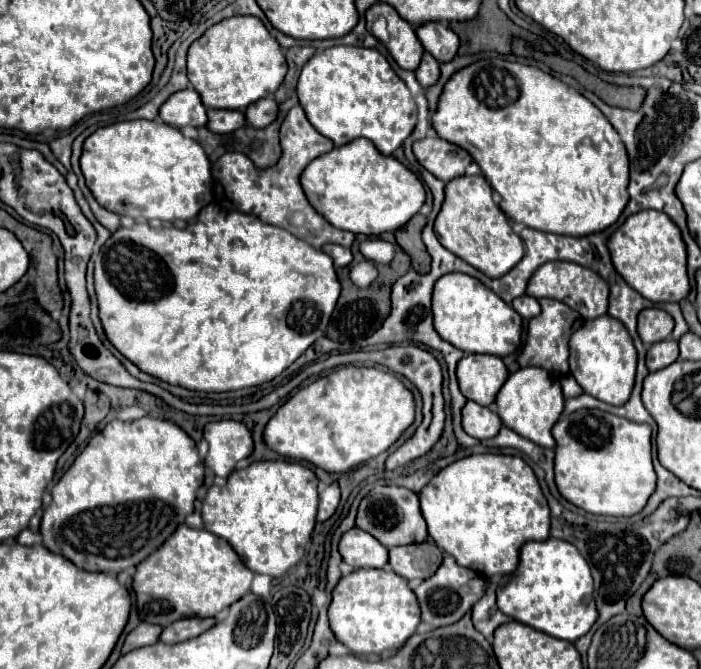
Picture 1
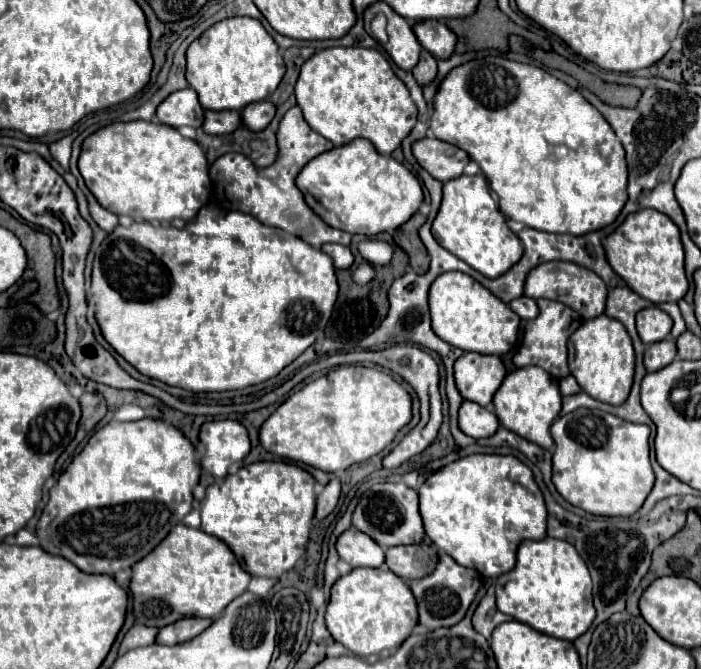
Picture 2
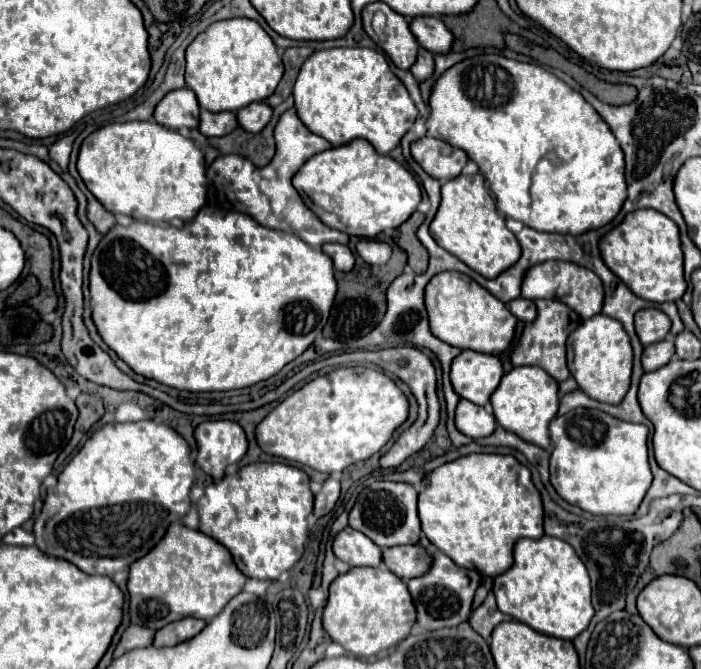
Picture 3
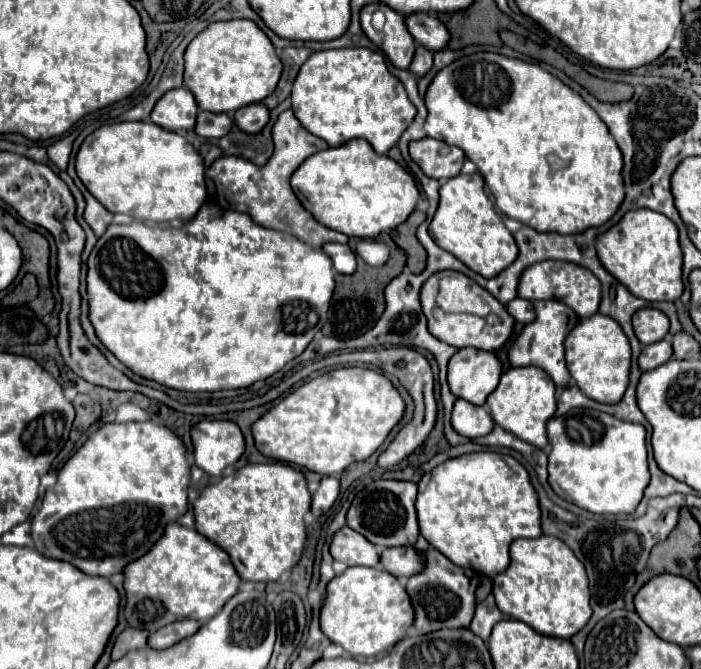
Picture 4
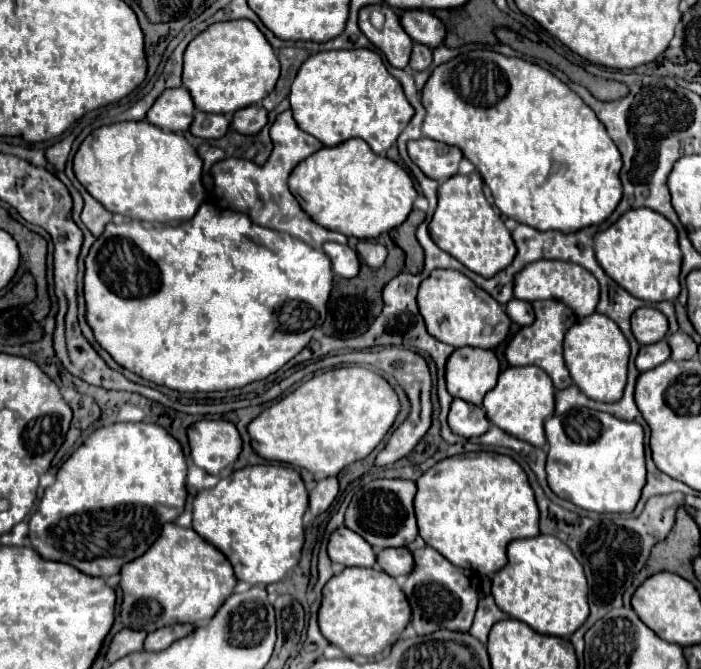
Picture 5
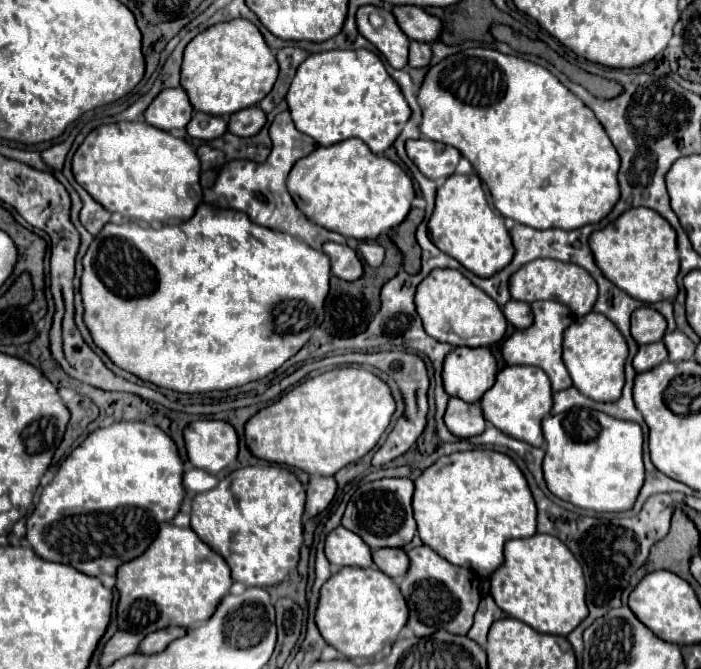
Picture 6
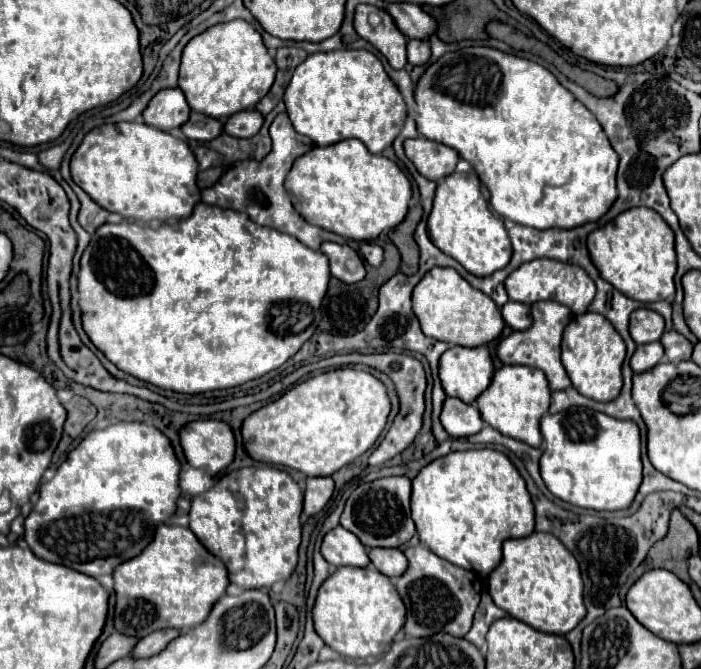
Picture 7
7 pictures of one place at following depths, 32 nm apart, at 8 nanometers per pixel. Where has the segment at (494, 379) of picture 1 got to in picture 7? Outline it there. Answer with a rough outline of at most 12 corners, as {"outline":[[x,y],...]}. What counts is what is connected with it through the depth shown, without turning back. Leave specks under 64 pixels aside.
{"outline":[[450,346],[438,362],[446,396],[474,402],[490,384],[488,346]]}

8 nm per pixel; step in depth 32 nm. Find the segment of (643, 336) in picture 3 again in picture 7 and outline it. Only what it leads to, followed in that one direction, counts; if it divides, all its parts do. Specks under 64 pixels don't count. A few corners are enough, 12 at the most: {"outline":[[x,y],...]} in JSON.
{"outline":[[648,308],[630,316],[630,336],[636,344],[660,340],[664,318]]}

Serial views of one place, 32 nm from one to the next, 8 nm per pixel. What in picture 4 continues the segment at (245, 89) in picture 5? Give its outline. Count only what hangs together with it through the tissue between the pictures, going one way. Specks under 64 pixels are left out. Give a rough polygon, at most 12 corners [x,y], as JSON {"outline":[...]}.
{"outline":[[252,20],[214,22],[184,54],[200,110],[262,102],[282,62]]}

